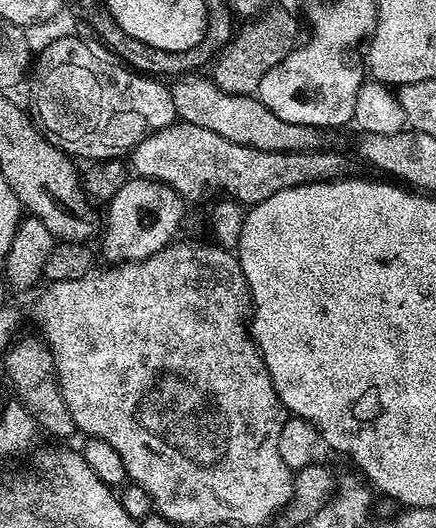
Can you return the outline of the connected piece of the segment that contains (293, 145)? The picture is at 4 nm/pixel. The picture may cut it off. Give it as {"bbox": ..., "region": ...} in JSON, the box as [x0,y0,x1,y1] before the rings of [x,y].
{"bbox":[170,76,327,152],"region":[[[182,76],[175,81],[178,83],[170,86],[174,113],[181,121],[200,124],[200,128],[208,128],[208,132],[224,136],[224,140],[232,140],[236,144],[264,152],[312,152],[327,145],[327,131],[323,127],[285,122],[257,96],[224,92],[209,77],[198,77],[202,76]]]}

